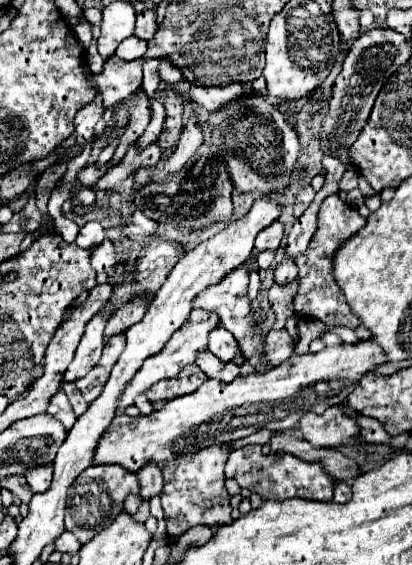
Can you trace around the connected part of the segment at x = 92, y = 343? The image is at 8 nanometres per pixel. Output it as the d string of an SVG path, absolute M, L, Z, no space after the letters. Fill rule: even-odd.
M108 306L98 312L98 316L94 316L94 320L90 320L90 324L86 326L86 332L82 336L82 344L78 346L78 352L70 364L70 368L64 374L64 382L76 382L78 378L84 378L100 360L102 356L102 348L104 348L104 326L108 322L110 314L108 314Z

